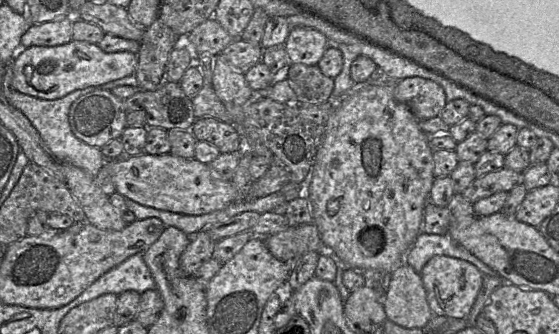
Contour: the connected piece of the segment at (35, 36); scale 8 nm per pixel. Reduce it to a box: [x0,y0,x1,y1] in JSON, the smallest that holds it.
[20,16,73,46]

